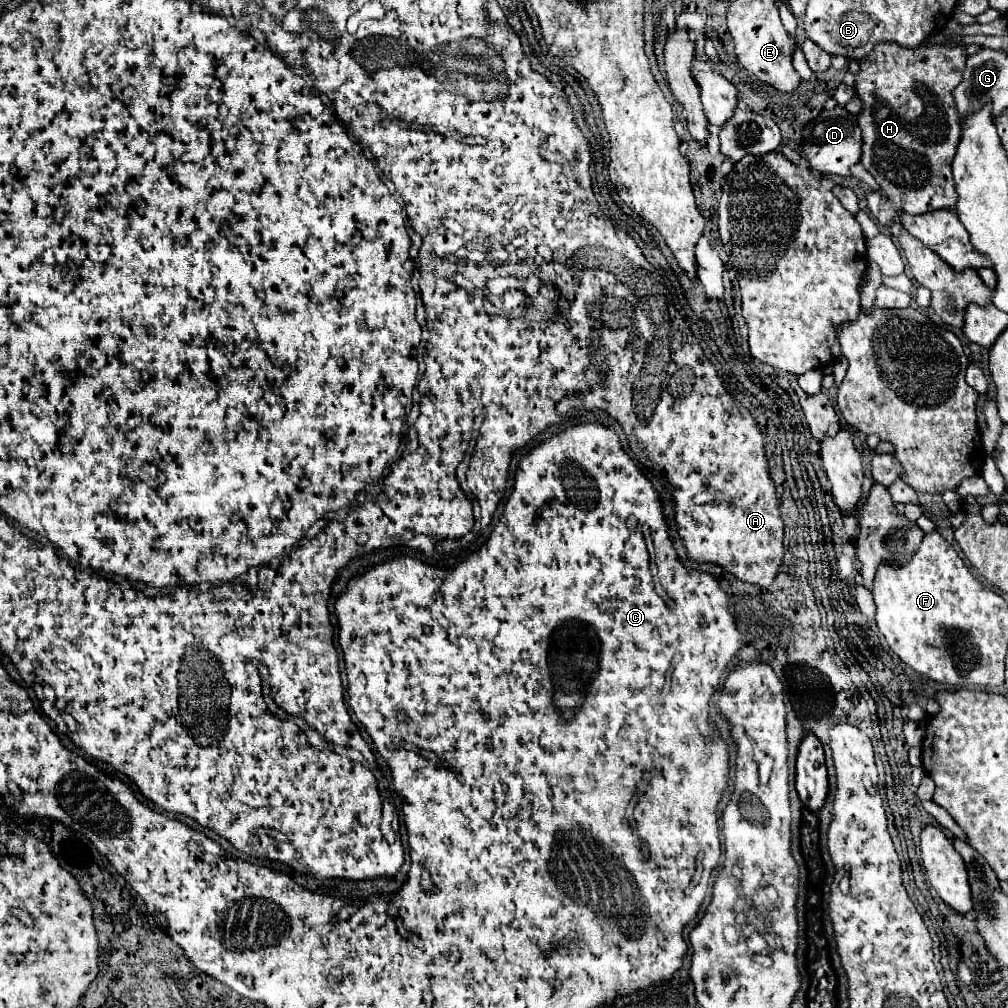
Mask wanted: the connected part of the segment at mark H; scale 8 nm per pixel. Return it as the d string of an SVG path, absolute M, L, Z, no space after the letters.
M947 36L945 44L921 46L921 48L903 48L895 42L879 42L859 64L861 70L855 76L857 98L863 102L863 108L857 116L861 126L861 164L871 172L881 190L887 194L891 204L907 214L925 214L941 208L955 208L957 190L953 190L953 174L949 162L953 160L957 142L961 138L959 114L953 100L953 90L963 78L967 52L959 44L961 36Z

